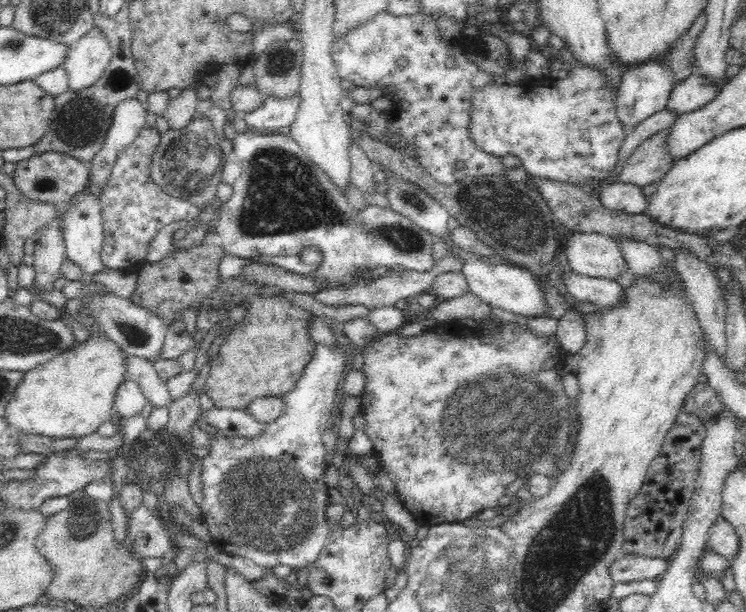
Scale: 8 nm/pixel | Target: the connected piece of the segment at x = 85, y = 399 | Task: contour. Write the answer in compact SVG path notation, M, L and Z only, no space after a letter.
M101 331L92 333L83 343L61 352L53 359L27 370L12 399L6 404L4 417L10 426L23 433L52 438L74 437L79 439L96 432L100 424L111 419L118 388L126 377L126 352Z

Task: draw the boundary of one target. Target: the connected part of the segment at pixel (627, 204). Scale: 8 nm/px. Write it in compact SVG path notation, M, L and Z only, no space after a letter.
M620 181L602 187L599 199L606 208L628 214L645 212L648 204L641 187Z

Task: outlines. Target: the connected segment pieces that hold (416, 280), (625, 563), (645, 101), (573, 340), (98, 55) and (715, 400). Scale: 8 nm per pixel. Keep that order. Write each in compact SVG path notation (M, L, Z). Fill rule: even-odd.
M448 254L444 258L440 259L436 266L426 272L416 272L414 270L399 272L397 274L388 273L382 277L376 278L374 282L370 284L360 284L360 286L351 286L350 288L333 287L330 289L320 290L316 294L312 294L314 300L323 302L330 307L340 307L348 305L363 305L368 309L374 310L376 308L382 308L384 306L395 306L397 301L409 297L418 296L422 293L428 292L432 287L435 278L444 274L444 272L458 272L462 270L462 259L454 258Z
M623 553L617 558L609 573L615 583L644 580L644 578L659 579L665 573L668 559L657 559L640 556L634 553Z
M662 57L630 67L622 75L617 90L616 114L622 123L625 134L632 132L644 119L665 108L668 97L674 88L672 69Z
M569 309L559 319L555 335L563 346L562 349L568 352L569 357L576 352L580 352L586 344L584 316L578 313L576 309Z
M98 27L91 28L70 45L63 67L72 90L88 88L105 73L113 53L110 41Z
M706 383L696 384L680 408L680 411L696 415L704 426L712 419L723 415L727 410L728 407L721 402L716 391Z

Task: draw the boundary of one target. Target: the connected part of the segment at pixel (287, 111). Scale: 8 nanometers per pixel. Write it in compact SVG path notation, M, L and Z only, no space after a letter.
M299 90L291 96L264 96L256 110L243 114L250 131L270 134L279 128L289 126L294 120L299 105Z

